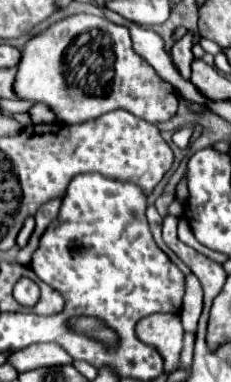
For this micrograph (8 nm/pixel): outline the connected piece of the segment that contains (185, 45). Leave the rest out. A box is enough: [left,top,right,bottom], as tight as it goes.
[171,31,193,81]

